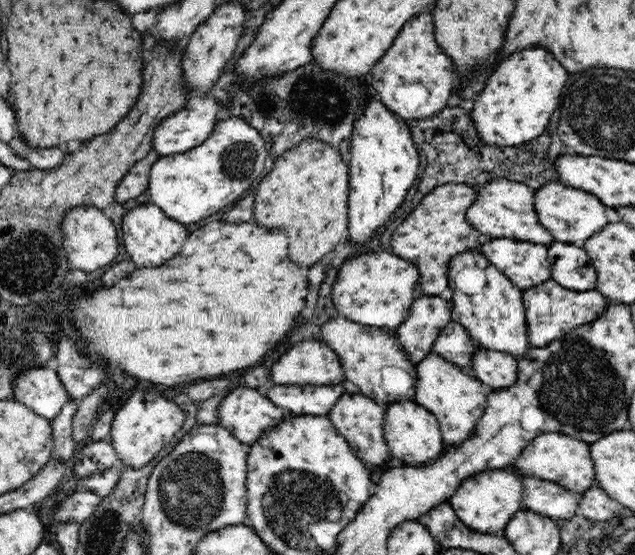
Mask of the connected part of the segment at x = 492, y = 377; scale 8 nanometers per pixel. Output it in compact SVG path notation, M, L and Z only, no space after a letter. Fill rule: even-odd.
M477 345L471 363L471 373L494 390L509 387L517 381L518 363L510 353Z

